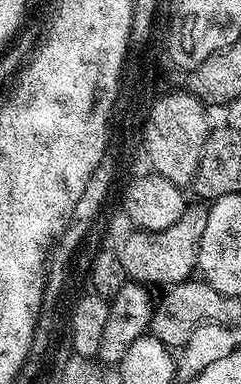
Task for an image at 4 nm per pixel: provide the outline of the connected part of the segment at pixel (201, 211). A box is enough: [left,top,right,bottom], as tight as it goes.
[117,203,208,287]

